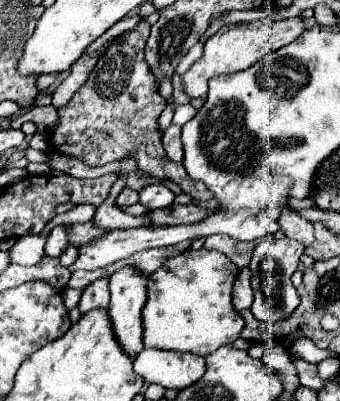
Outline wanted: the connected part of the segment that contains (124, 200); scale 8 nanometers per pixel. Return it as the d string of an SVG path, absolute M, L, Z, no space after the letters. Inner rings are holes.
M122 189L122 193L118 195L118 199L116 199L116 205L120 205L120 207L127 207L134 205L139 202L139 195L136 191L131 189Z

